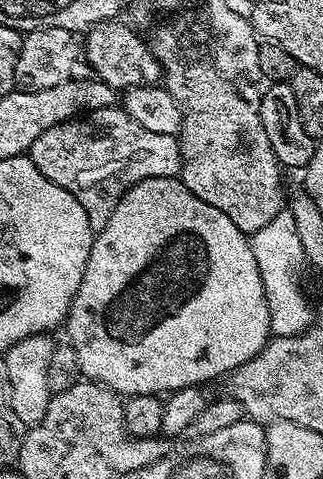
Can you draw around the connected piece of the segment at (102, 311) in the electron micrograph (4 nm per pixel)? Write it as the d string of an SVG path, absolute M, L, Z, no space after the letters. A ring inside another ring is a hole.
M180 178L144 179L125 190L125 195L117 202L111 213L111 221L103 225L101 231L93 236L91 253L87 257L87 265L83 269L83 281L79 281L79 289L69 306L67 342L75 349L75 357L79 357L82 376L86 380L108 387L110 391L121 397L131 395L160 396L161 391L172 393L181 387L195 387L208 384L208 379L216 375L228 376L236 367L251 361L269 344L271 338L271 317L267 309L267 297L263 289L263 275L259 273L259 265L255 265L255 253L251 253L250 236L240 231L223 213L223 209L215 209L215 205L207 205L207 201L199 201L191 189L181 182Z

